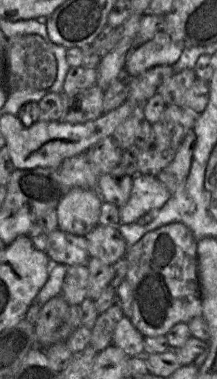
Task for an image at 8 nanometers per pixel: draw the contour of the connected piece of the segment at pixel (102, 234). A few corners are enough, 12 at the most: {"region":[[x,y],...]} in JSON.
{"region":[[116,226],[86,236],[90,258],[113,265],[129,247]]}

